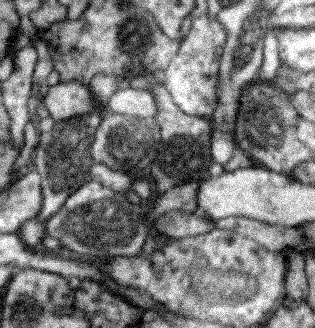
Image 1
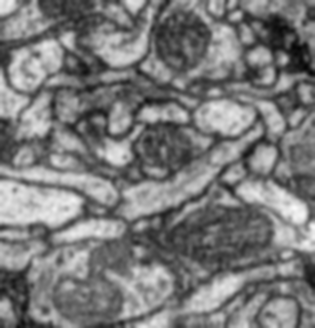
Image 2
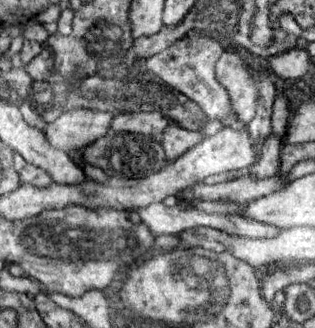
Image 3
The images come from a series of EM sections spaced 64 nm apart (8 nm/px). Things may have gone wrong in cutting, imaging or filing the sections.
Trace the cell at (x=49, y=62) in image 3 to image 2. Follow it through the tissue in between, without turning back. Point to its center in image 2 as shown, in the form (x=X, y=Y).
(x=257, y=57)

